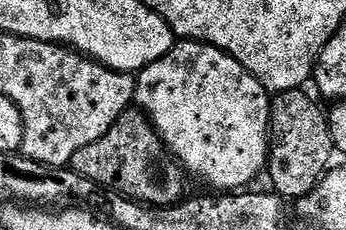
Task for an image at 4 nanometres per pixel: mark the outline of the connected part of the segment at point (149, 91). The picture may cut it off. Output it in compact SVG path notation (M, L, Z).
M179 40L178 53L172 53L167 48L162 56L156 61L151 61L149 65L143 65L137 70L136 78L138 84L132 89L133 94L141 94L142 101L146 101L146 106L141 110L145 113L150 124L154 126L158 136L161 137L167 150L172 154L173 160L177 162L183 170L186 169L190 173L195 173L198 177L203 177L210 185L234 185L230 187L246 187L250 180L257 175L258 172L265 170L268 165L268 101L262 98L264 94L263 85L254 78L245 67L236 59L232 59L224 51L220 51L211 45L204 45L201 41Z

